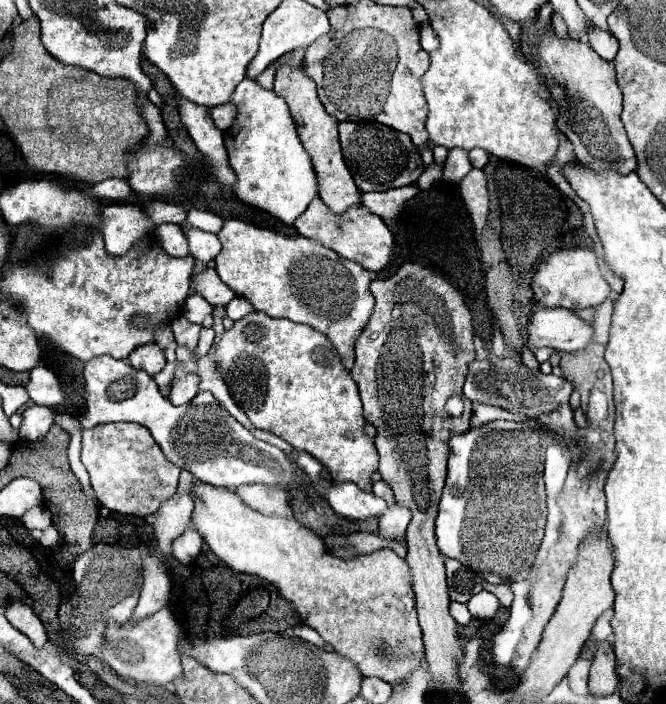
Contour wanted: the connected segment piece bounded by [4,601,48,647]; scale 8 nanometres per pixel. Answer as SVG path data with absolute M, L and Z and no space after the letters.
M12 601L8 607L4 607L4 617L10 621L12 627L24 633L36 647L44 647L44 643L48 641L42 621L34 615L34 611L30 611L26 603Z

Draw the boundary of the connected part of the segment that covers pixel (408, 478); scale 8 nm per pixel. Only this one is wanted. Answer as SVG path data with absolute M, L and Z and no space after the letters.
M402 263L390 277L376 279L370 283L370 291L376 299L374 313L356 341L356 363L352 367L352 379L358 385L360 399L364 403L364 419L376 429L376 449L380 455L380 475L386 479L396 495L396 503L408 507L412 521L406 529L406 561L412 569L412 587L416 593L416 607L420 629L424 635L424 649L430 673L444 685L456 683L456 659L460 657L460 643L456 633L456 621L448 613L448 587L444 573L444 557L436 547L434 539L434 519L438 513L438 501L442 495L446 479L446 461L448 461L448 439L450 435L464 433L470 427L472 403L466 401L458 415L446 411L448 399L462 395L464 377L468 363L474 359L474 327L472 315L464 303L464 297L442 277L436 277L432 269L426 269L418 263Z

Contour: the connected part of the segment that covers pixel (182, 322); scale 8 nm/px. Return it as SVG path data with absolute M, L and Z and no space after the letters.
M176 317L170 325L172 325L172 331L174 331L176 343L186 345L190 351L194 351L196 341L198 341L198 333L200 333L202 327L196 325L196 323L190 323L186 317Z

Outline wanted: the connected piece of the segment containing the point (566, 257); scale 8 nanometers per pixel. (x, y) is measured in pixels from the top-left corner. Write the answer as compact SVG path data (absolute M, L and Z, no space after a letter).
M558 249L550 257L546 257L534 273L532 281L532 301L542 307L564 307L564 309L586 309L600 305L610 293L608 283L602 279L596 255L592 249Z

